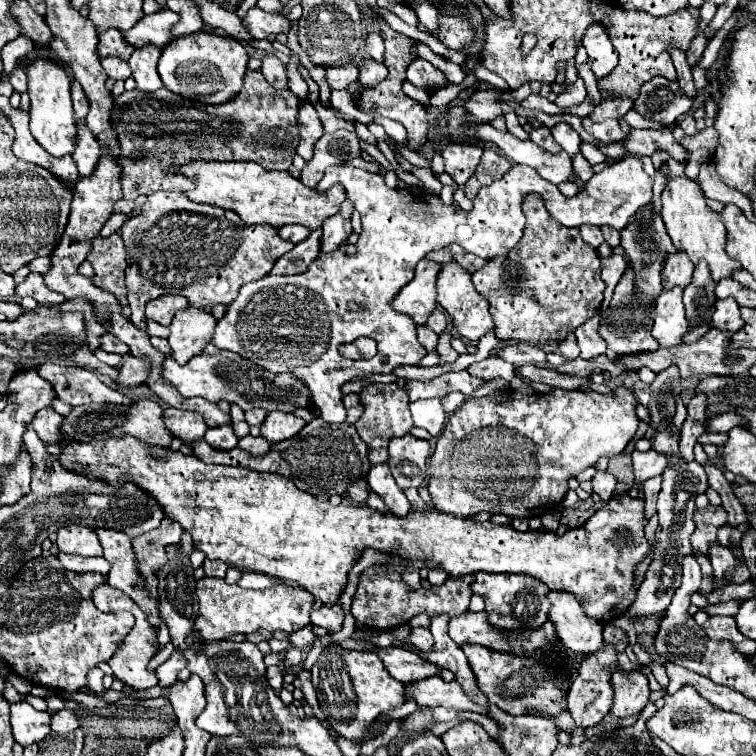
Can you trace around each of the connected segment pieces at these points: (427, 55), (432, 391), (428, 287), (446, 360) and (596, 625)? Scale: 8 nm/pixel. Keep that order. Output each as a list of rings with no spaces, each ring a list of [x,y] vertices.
[[[420,44],[420,56],[430,62],[434,67],[441,70],[448,81],[453,84],[460,84],[464,81],[466,74],[461,67],[454,62],[434,53],[426,44]]]
[[[462,370],[462,372],[442,374],[434,380],[410,380],[410,382],[406,382],[406,392],[410,396],[410,402],[422,400],[422,398],[444,398],[446,394],[450,394],[454,390],[458,390],[466,398],[470,398],[472,392],[482,384],[486,384],[486,382],[476,380],[466,370]]]
[[[420,260],[414,280],[408,282],[400,294],[392,300],[392,308],[408,314],[416,324],[426,324],[428,316],[436,308],[436,276],[442,264],[432,260]]]
[[[444,332],[440,336],[438,348],[436,348],[436,352],[440,356],[440,362],[438,364],[450,364],[450,362],[454,362],[458,358],[458,352],[450,346],[450,340],[452,340],[452,334],[448,334],[448,332]]]
[[[550,592],[548,600],[552,604],[548,618],[556,624],[556,632],[566,648],[584,656],[604,648],[602,624],[586,616],[582,604],[570,592]]]

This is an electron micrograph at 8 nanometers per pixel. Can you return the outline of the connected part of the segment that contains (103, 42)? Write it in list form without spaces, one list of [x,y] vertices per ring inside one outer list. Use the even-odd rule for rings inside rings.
[[[108,30],[108,32],[102,32],[102,34],[98,36],[98,48],[96,48],[96,52],[98,52],[98,56],[102,56],[102,58],[104,58],[104,56],[116,56],[116,54],[120,54],[122,60],[128,60],[130,54],[134,52],[134,48],[124,42],[122,32],[118,32],[118,30]]]

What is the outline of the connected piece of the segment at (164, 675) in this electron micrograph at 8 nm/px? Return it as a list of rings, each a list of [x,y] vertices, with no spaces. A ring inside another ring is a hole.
[[[174,652],[162,666],[158,666],[156,676],[158,676],[158,686],[166,688],[176,684],[176,674],[184,668],[184,656],[180,656],[178,652]]]

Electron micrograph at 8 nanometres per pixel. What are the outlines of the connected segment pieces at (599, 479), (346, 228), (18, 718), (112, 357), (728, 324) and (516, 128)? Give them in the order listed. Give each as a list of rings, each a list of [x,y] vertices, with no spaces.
[[[596,472],[594,480],[592,480],[592,486],[594,486],[594,492],[604,500],[612,500],[614,496],[614,490],[616,490],[616,480],[610,472]]]
[[[346,200],[340,206],[340,212],[330,216],[328,220],[324,220],[324,236],[322,236],[322,252],[332,252],[336,248],[340,248],[340,244],[344,244],[348,240],[348,236],[352,234],[352,226],[350,226],[350,216],[352,216],[354,206],[350,204],[350,200]]]
[[[28,702],[12,704],[10,712],[12,712],[10,722],[12,722],[14,740],[22,746],[38,744],[52,732],[50,730],[50,714],[34,710]]]
[[[102,348],[94,350],[94,354],[98,356],[98,360],[102,360],[104,364],[108,364],[108,366],[112,366],[112,368],[116,368],[116,366],[120,366],[120,364],[124,362],[124,356],[120,356],[120,354],[110,354],[110,352],[104,352]]]
[[[734,298],[716,300],[714,314],[710,320],[710,328],[722,330],[722,332],[738,332],[744,326],[744,320],[740,318],[740,306]]]
[[[504,110],[504,118],[506,118],[506,126],[508,126],[508,132],[512,132],[516,138],[520,138],[520,140],[530,140],[530,136],[528,136],[528,132],[524,132],[524,128],[520,126],[520,122],[518,122],[518,116],[514,114],[514,110]]]

